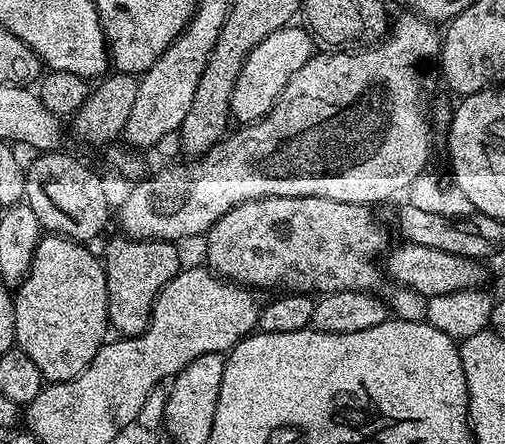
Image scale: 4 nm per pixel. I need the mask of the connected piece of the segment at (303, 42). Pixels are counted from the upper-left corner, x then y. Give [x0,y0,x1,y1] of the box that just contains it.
[231,25,313,124]

